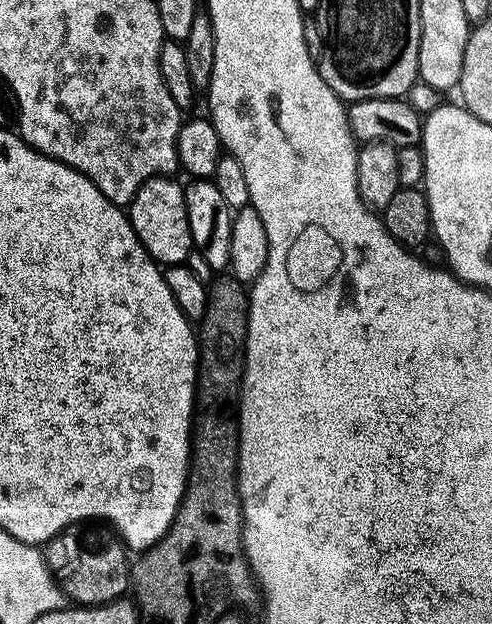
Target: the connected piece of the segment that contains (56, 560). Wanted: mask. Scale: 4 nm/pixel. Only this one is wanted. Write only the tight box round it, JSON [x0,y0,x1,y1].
[44,529,132,607]

